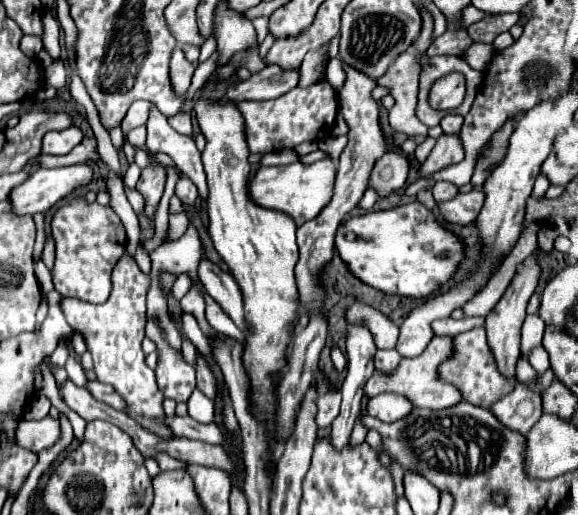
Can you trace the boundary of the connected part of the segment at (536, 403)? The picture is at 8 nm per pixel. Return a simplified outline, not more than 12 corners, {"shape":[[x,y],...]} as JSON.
{"shape":[[523,383],[491,407],[511,431],[527,435],[543,415],[541,395]]}

